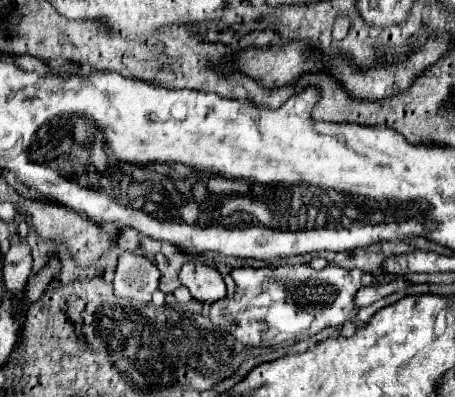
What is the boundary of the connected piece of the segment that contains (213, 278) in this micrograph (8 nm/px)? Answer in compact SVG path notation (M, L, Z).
M186 262L180 270L180 282L196 300L202 300L206 306L226 296L226 284L220 272L208 264Z

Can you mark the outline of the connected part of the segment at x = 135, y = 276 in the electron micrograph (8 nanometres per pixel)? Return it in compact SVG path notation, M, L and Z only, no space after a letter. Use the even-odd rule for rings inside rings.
M125 252L118 259L113 279L114 293L120 298L150 302L152 292L158 288L158 280L160 272L150 258Z

